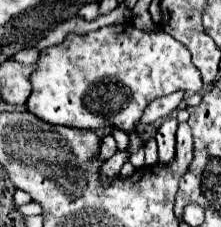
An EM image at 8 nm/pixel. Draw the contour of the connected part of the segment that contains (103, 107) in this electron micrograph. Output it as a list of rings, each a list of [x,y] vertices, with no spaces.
[[[118,23],[110,27],[100,27],[84,35],[68,33],[60,45],[46,47],[44,51],[40,51],[40,57],[36,61],[36,71],[30,75],[30,81],[32,81],[32,95],[28,97],[26,107],[38,119],[52,125],[66,125],[74,129],[102,129],[106,125],[114,125],[128,135],[129,148],[124,152],[117,151],[100,167],[102,179],[108,183],[112,183],[118,177],[122,165],[132,153],[144,147],[142,137],[136,137],[136,123],[140,121],[146,105],[152,99],[168,95],[178,89],[184,89],[188,93],[198,93],[204,87],[200,71],[194,67],[192,53],[188,51],[186,45],[182,45],[164,29],[142,31],[134,23]]]

